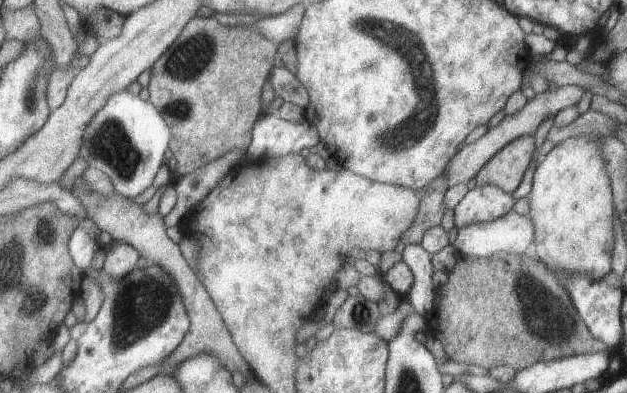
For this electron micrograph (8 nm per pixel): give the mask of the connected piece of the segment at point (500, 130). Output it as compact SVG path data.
M566 85L557 87L556 90L547 90L545 93L537 93L533 98L529 99L528 104L519 110L515 115L505 116L501 123L489 130L482 138L479 138L475 143L466 145L456 156L449 162L446 170L441 175L445 175L448 179L448 184L454 186L460 183L468 183L476 177L479 170L491 159L495 154L499 153L502 147L505 147L509 142L516 140L524 135L534 135L539 125L548 117L557 115L561 110L577 105L582 99L585 91L582 87L576 85Z

